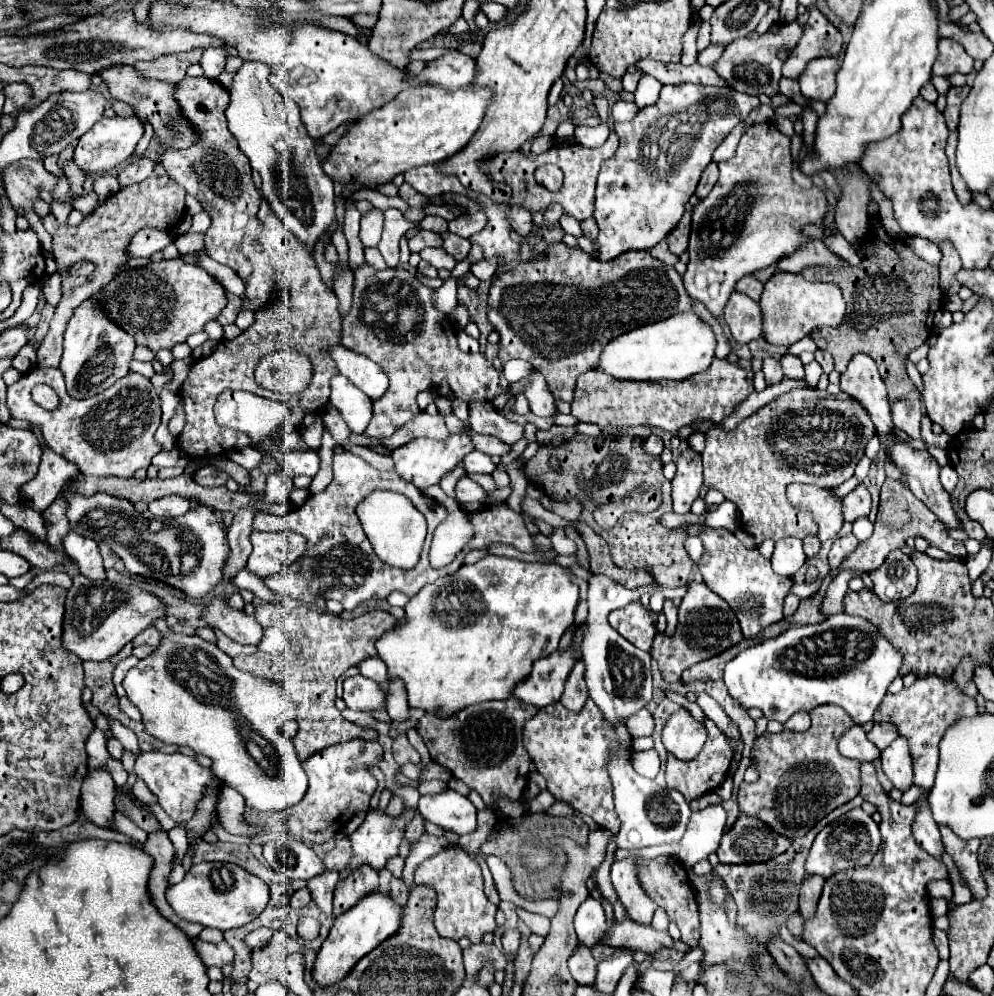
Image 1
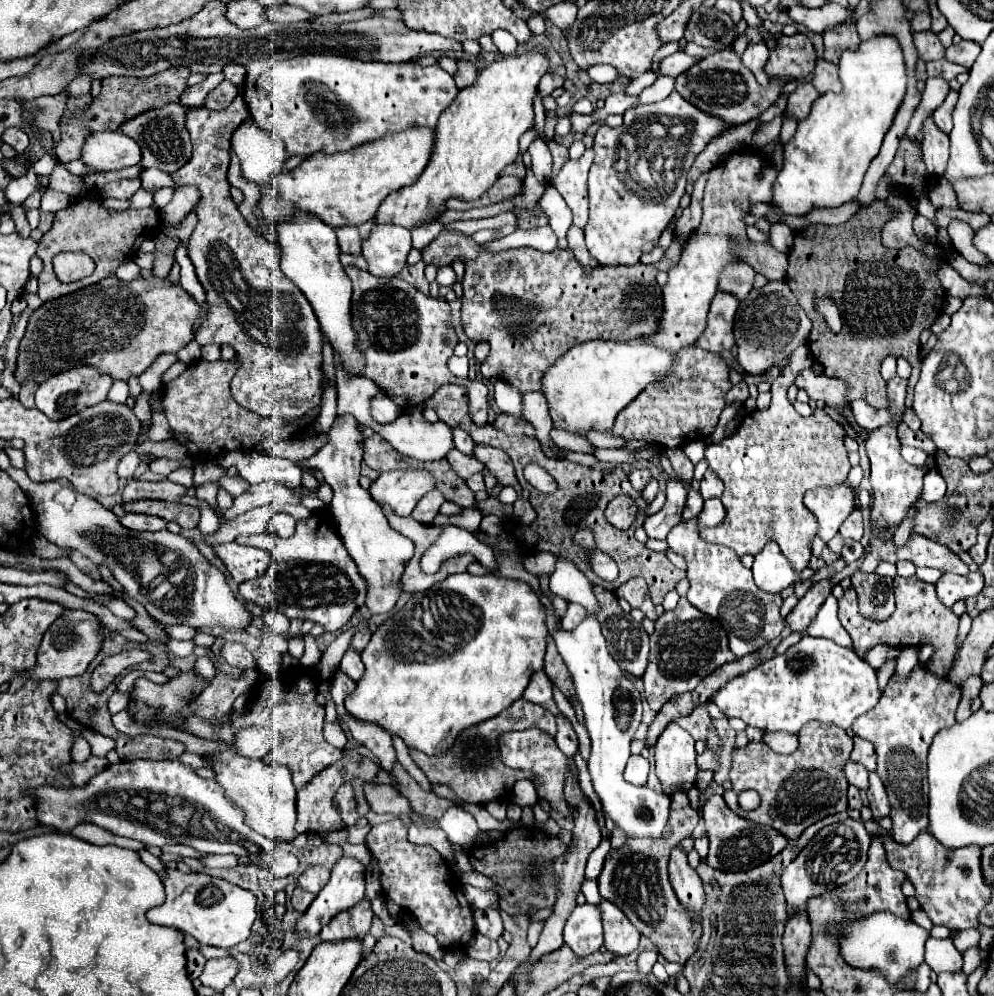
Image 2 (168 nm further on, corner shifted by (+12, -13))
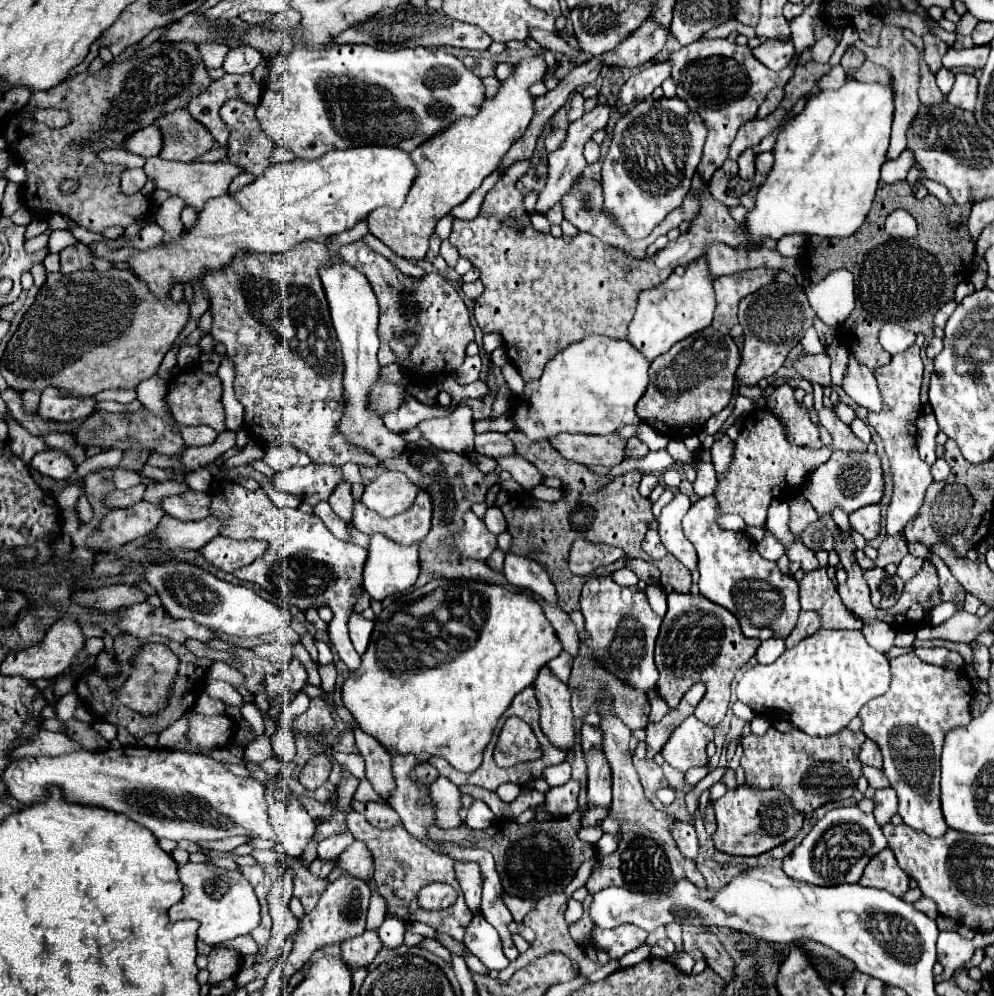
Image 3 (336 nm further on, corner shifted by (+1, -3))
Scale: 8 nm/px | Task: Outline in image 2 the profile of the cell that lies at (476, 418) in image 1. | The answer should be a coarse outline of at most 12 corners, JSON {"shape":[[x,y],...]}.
{"shape":[[477,445],[475,457],[501,483],[521,493],[507,453]]}

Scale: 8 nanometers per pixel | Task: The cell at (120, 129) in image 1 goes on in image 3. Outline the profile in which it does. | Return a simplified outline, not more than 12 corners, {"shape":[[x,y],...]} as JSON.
{"shape":[[156,125],[144,127],[124,139],[124,149],[152,157],[160,153]]}

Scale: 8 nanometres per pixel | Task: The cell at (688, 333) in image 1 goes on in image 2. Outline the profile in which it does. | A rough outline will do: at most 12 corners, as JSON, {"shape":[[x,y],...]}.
{"shape":[[645,339],[587,341],[543,375],[553,429],[609,431],[669,373]]}

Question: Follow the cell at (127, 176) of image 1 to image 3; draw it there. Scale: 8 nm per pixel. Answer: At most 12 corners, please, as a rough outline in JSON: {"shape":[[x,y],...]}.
{"shape":[[144,169],[122,173],[122,193],[138,193],[146,185]]}

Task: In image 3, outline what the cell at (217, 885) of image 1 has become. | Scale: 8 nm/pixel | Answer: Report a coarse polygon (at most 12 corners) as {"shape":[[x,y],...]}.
{"shape":[[178,865],[184,897],[170,919],[196,919],[216,945],[260,925],[240,871]]}

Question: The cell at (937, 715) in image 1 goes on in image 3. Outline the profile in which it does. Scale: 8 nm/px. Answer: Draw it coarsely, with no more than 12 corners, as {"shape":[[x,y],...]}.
{"shape":[[890,661],[858,713],[904,823],[930,837],[942,743],[972,719],[966,673]]}

